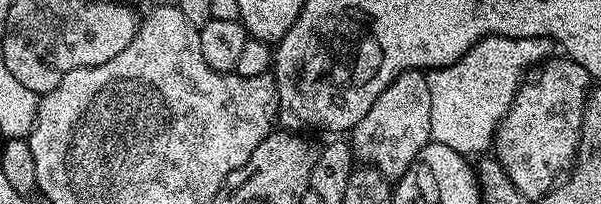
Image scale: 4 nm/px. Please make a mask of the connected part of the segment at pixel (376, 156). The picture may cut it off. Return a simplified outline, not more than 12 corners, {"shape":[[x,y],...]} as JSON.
{"shape":[[401,72],[349,133],[397,178],[431,143],[426,72]]}

